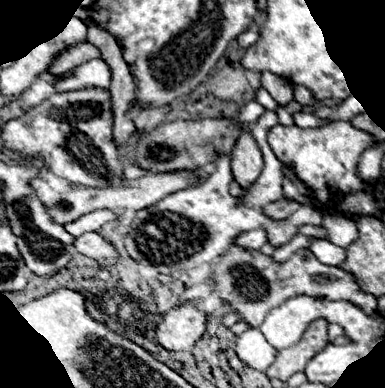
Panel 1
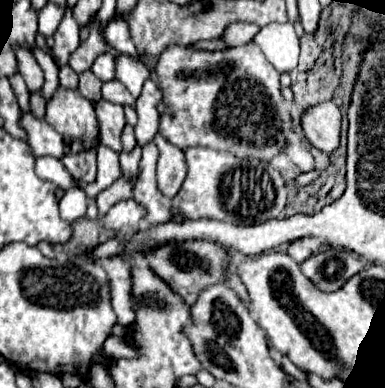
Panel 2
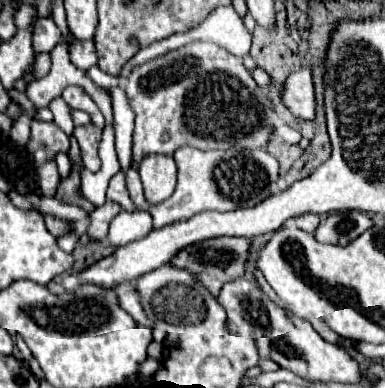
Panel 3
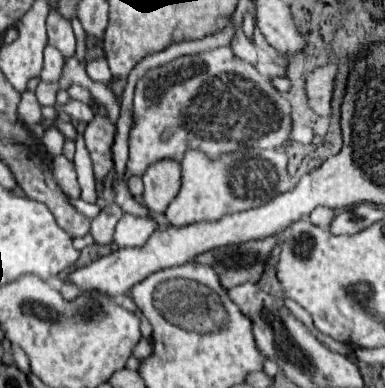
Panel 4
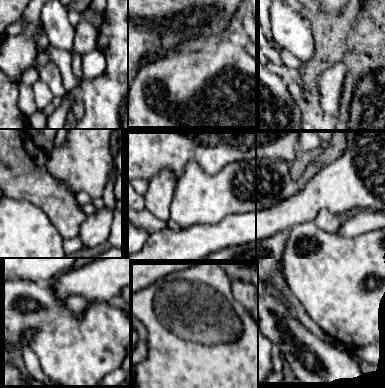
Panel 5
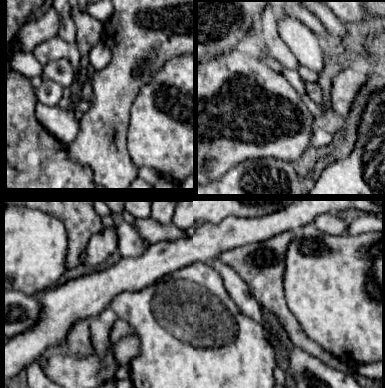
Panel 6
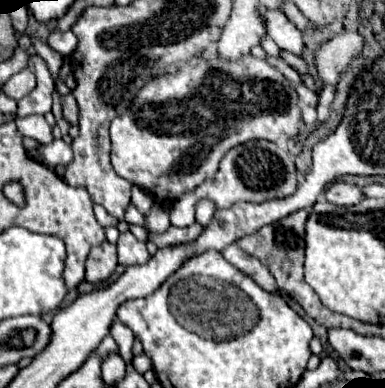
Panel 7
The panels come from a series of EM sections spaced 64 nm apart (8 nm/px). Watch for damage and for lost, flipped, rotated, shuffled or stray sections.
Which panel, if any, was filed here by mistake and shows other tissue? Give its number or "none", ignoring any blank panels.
none

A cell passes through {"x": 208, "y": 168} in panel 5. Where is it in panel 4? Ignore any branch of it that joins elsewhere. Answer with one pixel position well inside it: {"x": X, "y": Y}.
{"x": 216, "y": 102}

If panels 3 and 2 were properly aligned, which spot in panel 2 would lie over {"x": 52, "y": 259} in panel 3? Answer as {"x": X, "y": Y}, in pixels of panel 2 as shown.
{"x": 50, "y": 225}

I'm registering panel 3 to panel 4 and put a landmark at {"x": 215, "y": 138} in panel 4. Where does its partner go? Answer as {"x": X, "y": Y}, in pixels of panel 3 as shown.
{"x": 209, "y": 140}

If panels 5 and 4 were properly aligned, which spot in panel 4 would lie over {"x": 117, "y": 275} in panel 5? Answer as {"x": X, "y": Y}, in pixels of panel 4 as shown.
{"x": 113, "y": 277}

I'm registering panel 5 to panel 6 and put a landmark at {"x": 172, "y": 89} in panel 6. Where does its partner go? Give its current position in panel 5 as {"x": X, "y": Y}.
{"x": 164, "y": 93}

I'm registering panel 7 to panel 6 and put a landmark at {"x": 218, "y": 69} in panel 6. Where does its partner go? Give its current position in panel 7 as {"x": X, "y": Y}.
{"x": 190, "y": 65}

